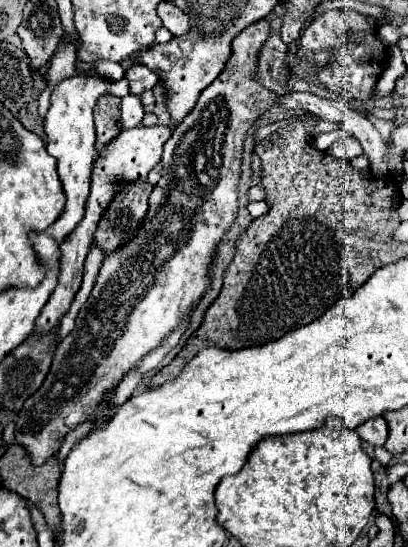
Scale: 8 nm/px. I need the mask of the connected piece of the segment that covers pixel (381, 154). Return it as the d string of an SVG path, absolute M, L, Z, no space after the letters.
M258 21L244 29L236 41L232 41L232 57L228 59L228 65L224 67L224 73L216 81L212 81L202 93L196 103L196 107L184 117L184 121L174 129L172 137L164 145L162 153L162 179L156 183L152 195L150 195L150 209L148 215L140 227L140 233L124 245L124 249L118 249L110 257L104 259L96 285L88 297L88 301L82 305L76 329L58 345L52 369L48 371L48 377L44 379L44 385L28 397L24 407L20 409L18 421L16 421L16 441L24 445L24 449L30 453L32 463L40 465L48 457L56 455L60 449L60 443L64 435L72 429L76 429L80 423L84 423L88 417L92 417L92 411L100 403L100 399L120 381L130 369L134 369L144 355L148 355L154 347L160 345L160 341L178 327L180 319L188 313L190 305L206 293L210 287L210 255L214 253L214 247L220 243L222 235L230 229L230 225L236 219L238 213L238 179L240 179L240 159L242 159L242 145L246 131L252 127L252 123L264 113L266 107L272 103L280 103L284 107L302 107L304 111L316 113L318 117L326 121L338 121L342 127L350 129L352 135L360 141L364 155L370 159L370 171L378 177L386 177L390 173L388 165L388 145L386 139L378 133L378 129L372 125L372 121L350 107L346 101L340 99L322 99L312 93L288 93L284 97L278 97L258 83L254 83L254 63L256 55L266 41L270 33L270 25L266 21Z

